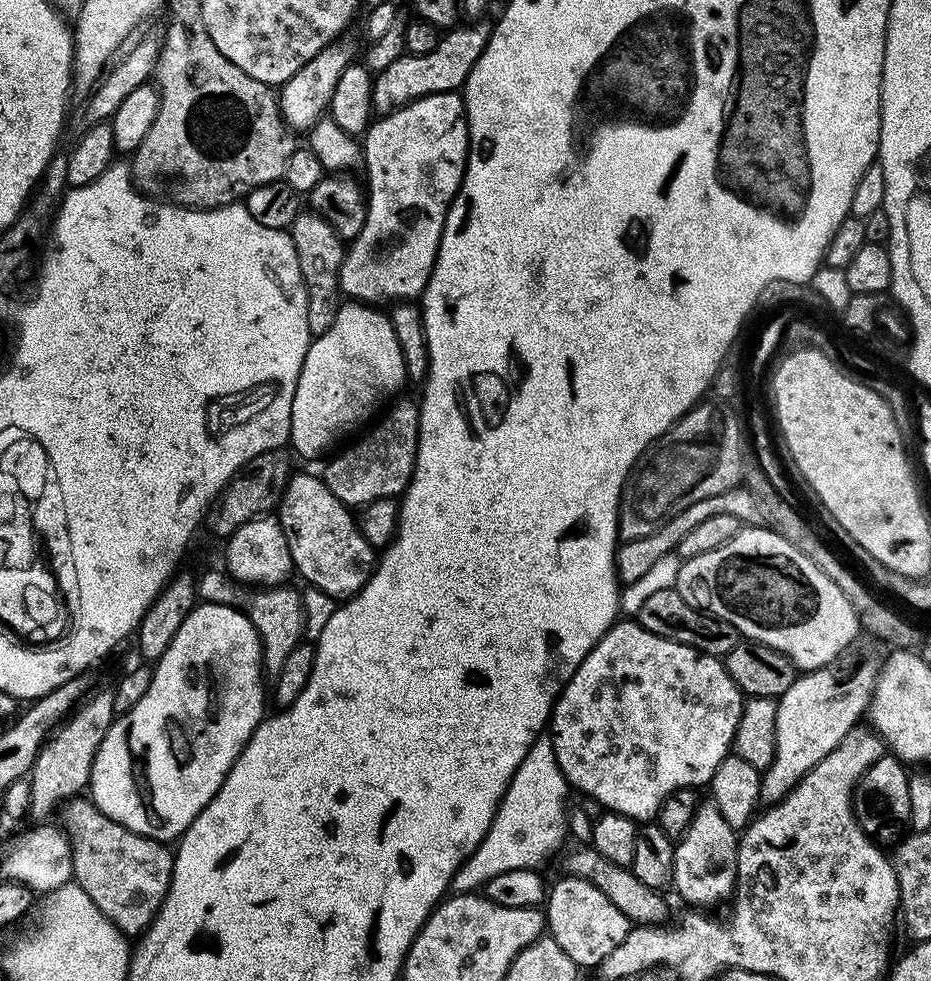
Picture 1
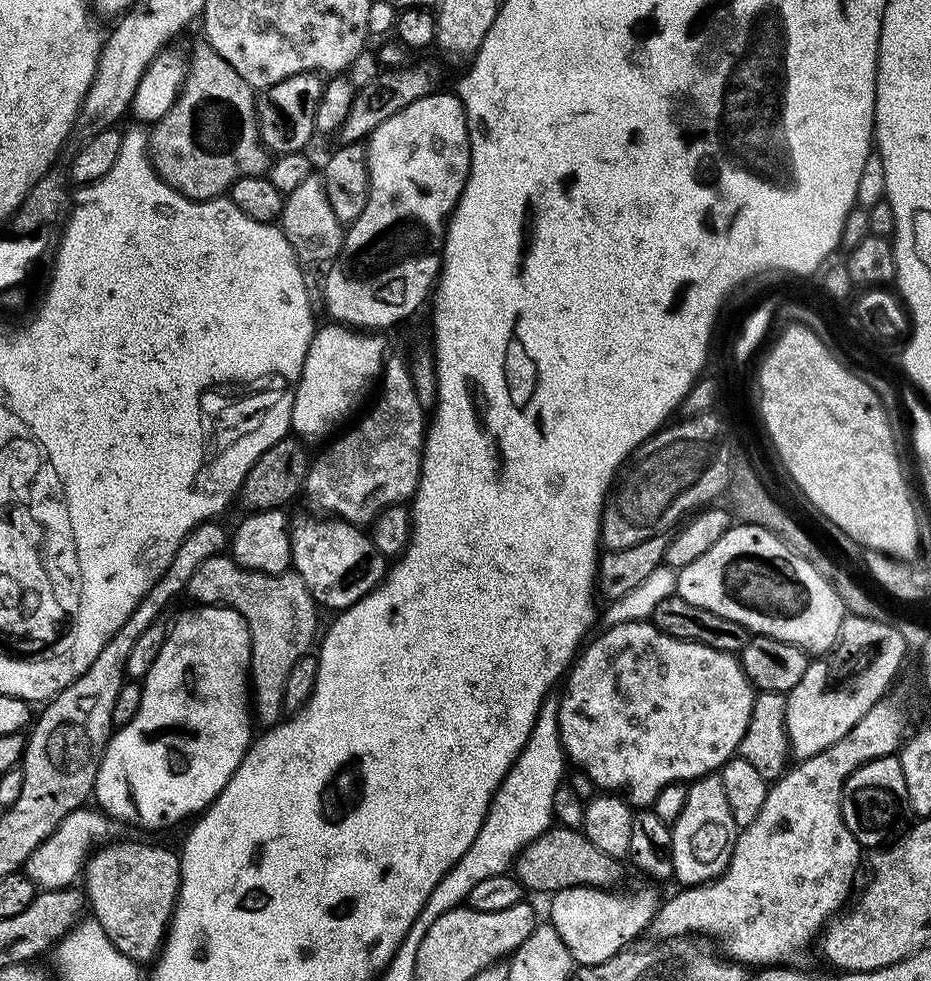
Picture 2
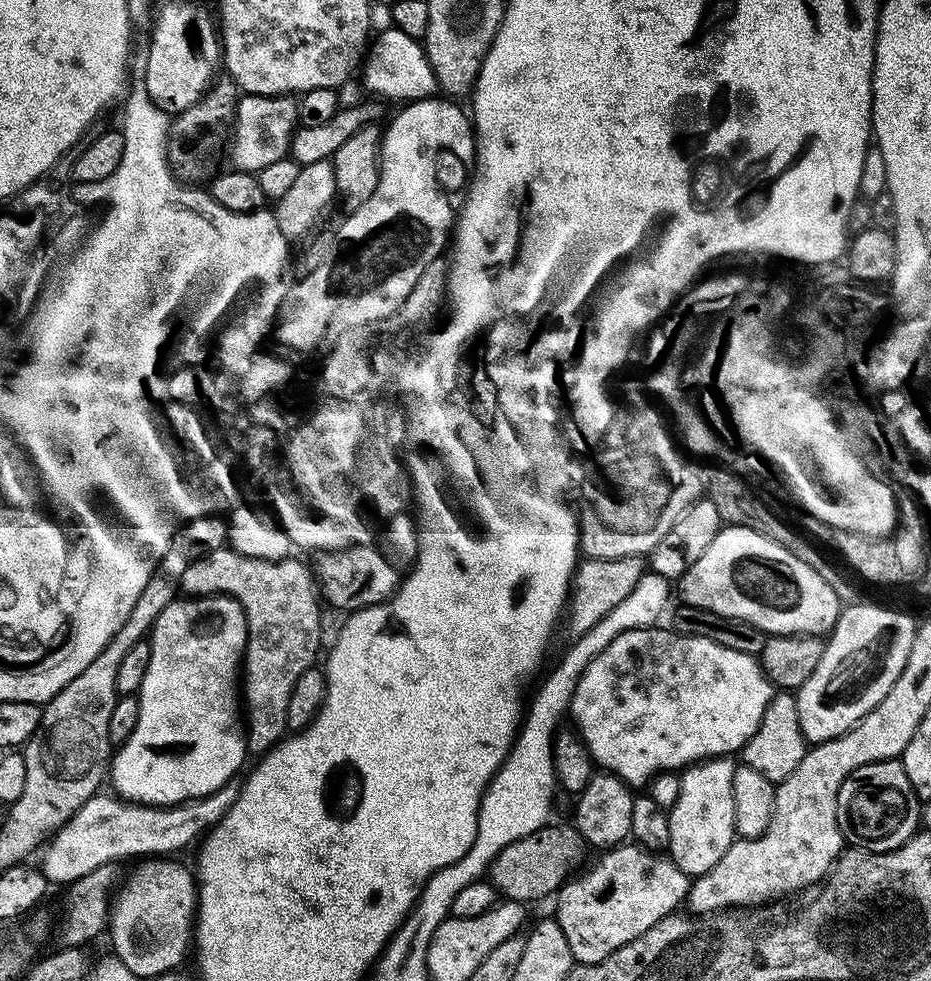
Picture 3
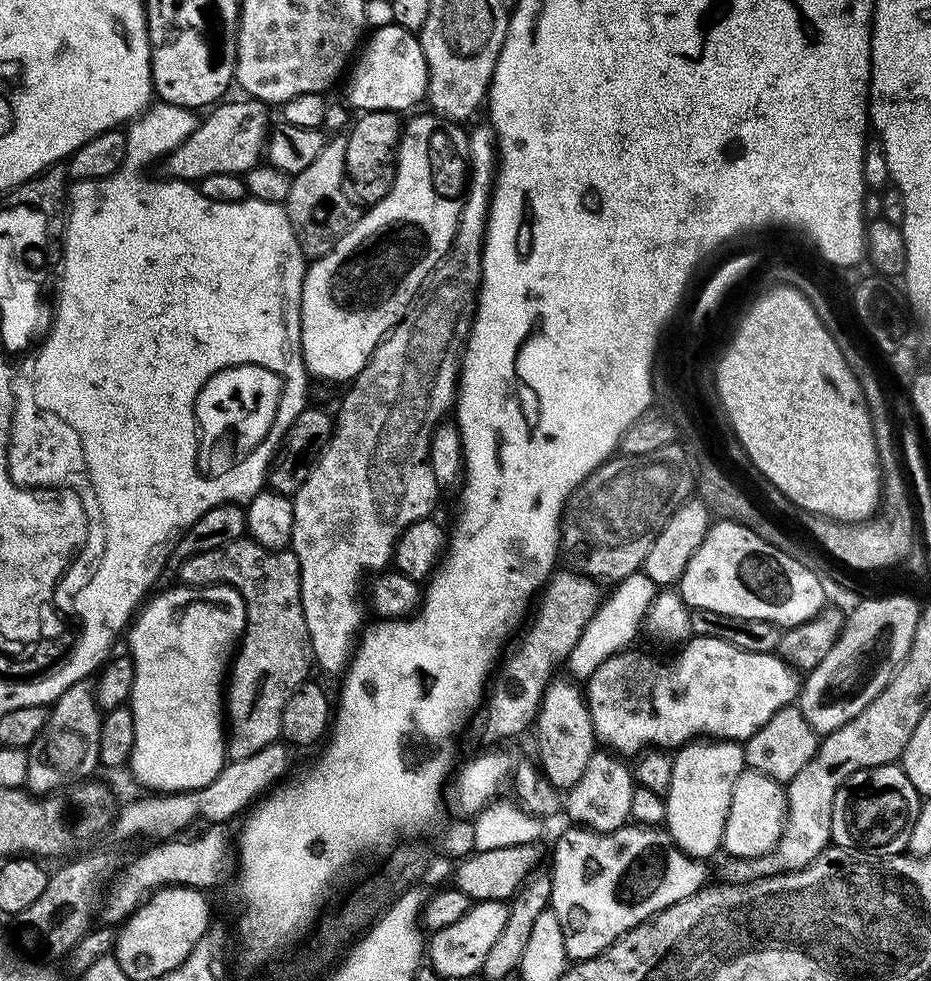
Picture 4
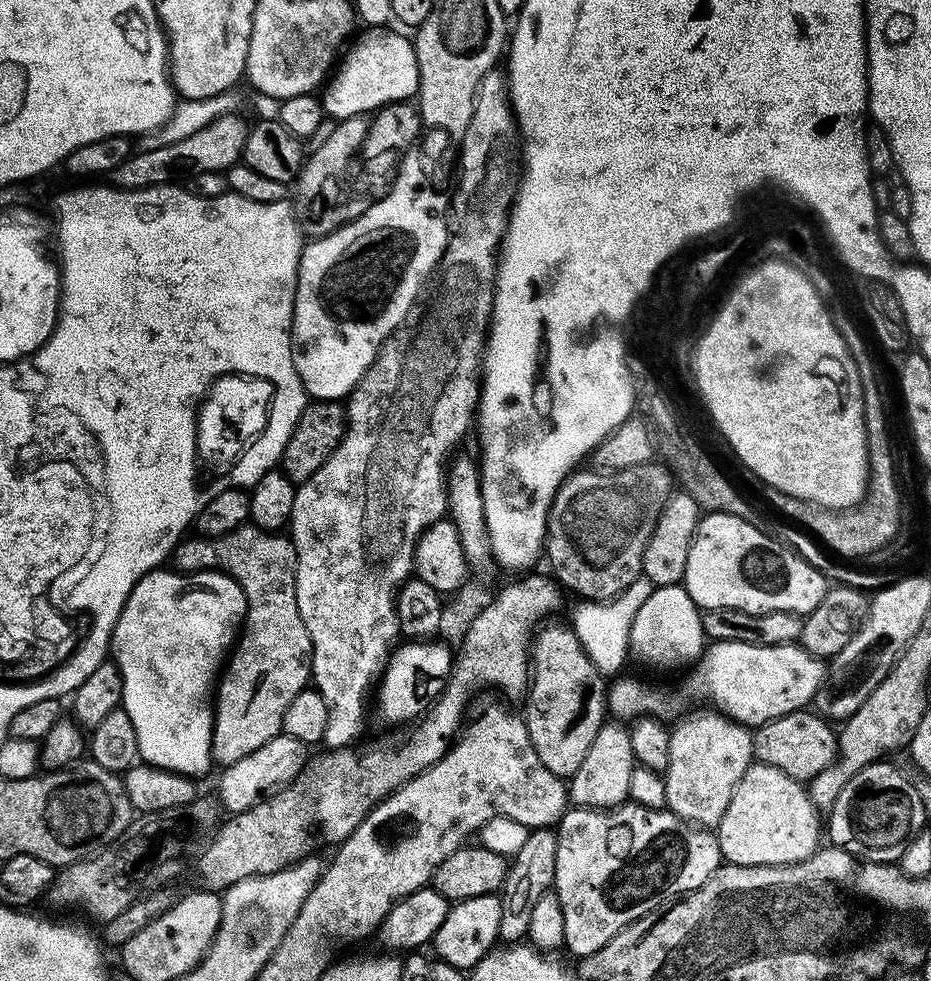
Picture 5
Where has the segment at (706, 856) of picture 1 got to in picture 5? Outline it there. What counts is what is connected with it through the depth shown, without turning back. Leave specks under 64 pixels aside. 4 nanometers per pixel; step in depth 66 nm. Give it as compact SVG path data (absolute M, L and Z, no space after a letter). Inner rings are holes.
M696 712L692 720L681 719L669 738L669 766L663 773L667 811L699 827L715 829L730 806L732 792L754 763L752 732L729 720L723 712Z

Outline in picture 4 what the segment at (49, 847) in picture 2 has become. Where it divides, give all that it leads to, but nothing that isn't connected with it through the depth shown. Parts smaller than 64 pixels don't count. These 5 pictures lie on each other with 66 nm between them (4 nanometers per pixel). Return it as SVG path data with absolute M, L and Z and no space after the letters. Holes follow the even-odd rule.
M277 742L266 746L266 750L258 750L258 754L250 754L250 758L225 763L218 778L198 790L144 794L141 800L136 800L133 804L124 804L121 808L119 805L114 816L114 829L116 828L117 834L124 840L141 836L142 839L148 840L144 842L163 842L184 834L195 820L204 819L208 824L228 824L236 815L239 817L275 782L289 775L288 752L290 753L289 745Z

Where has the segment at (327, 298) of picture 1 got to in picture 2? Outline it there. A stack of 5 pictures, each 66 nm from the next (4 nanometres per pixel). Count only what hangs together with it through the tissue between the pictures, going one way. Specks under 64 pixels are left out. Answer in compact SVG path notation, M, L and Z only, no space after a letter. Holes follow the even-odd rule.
M316 174L308 176L306 182L285 195L278 227L284 233L286 242L292 244L297 260L308 270L323 269L331 264L340 255L344 245L345 225L334 218L334 210L330 210L330 202L326 199L323 179Z

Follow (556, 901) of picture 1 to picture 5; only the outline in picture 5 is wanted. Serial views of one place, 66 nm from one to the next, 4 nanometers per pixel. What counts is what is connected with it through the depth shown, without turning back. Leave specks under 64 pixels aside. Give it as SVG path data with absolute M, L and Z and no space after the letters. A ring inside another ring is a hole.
M625 802L620 807L611 810L578 808L575 806L569 807L558 825L556 841L558 842L558 862L556 863L554 895L560 899L560 905L562 906L564 948L567 951L572 951L576 955L576 958L583 958L594 954L594 950L602 950L602 946L606 946L606 942L610 942L610 938L617 936L623 928L635 925L637 923L635 920L642 919L647 912L653 911L652 913L655 913L661 906L667 905L677 898L683 898L688 893L701 888L722 865L719 842L717 837L709 829L699 827L682 818L678 818L674 813L663 808L647 808L641 804L633 804L631 802Z

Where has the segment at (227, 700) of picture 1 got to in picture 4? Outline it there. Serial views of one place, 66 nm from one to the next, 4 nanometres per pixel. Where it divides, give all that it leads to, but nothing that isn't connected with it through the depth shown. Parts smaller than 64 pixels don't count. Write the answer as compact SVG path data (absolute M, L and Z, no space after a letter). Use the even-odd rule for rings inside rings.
M225 584L203 588L179 586L153 595L137 611L126 632L134 670L130 707L134 714L132 776L156 794L198 790L224 769L226 763L226 673L248 623L242 594Z

